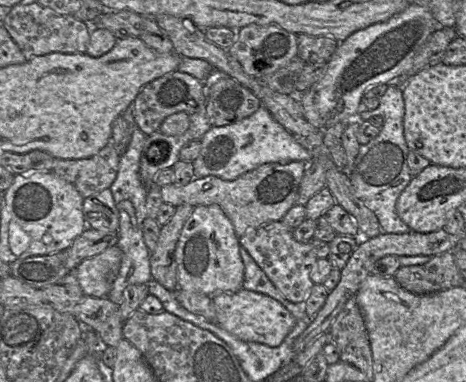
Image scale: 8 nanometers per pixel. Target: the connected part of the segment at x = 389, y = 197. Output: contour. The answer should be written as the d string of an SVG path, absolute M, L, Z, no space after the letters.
M398 82L388 84L387 90L379 98L379 100L380 104L376 109L360 110L356 119L358 121L366 121L374 116L382 117L384 122L380 128L380 133L367 144L360 145L358 154L352 167L346 169L346 172L349 176L354 195L376 215L383 233L409 233L412 231L411 228L402 221L396 211L396 201L413 177L410 173L407 160L407 156L410 150L404 137L403 118L405 114L405 105L401 85Z

